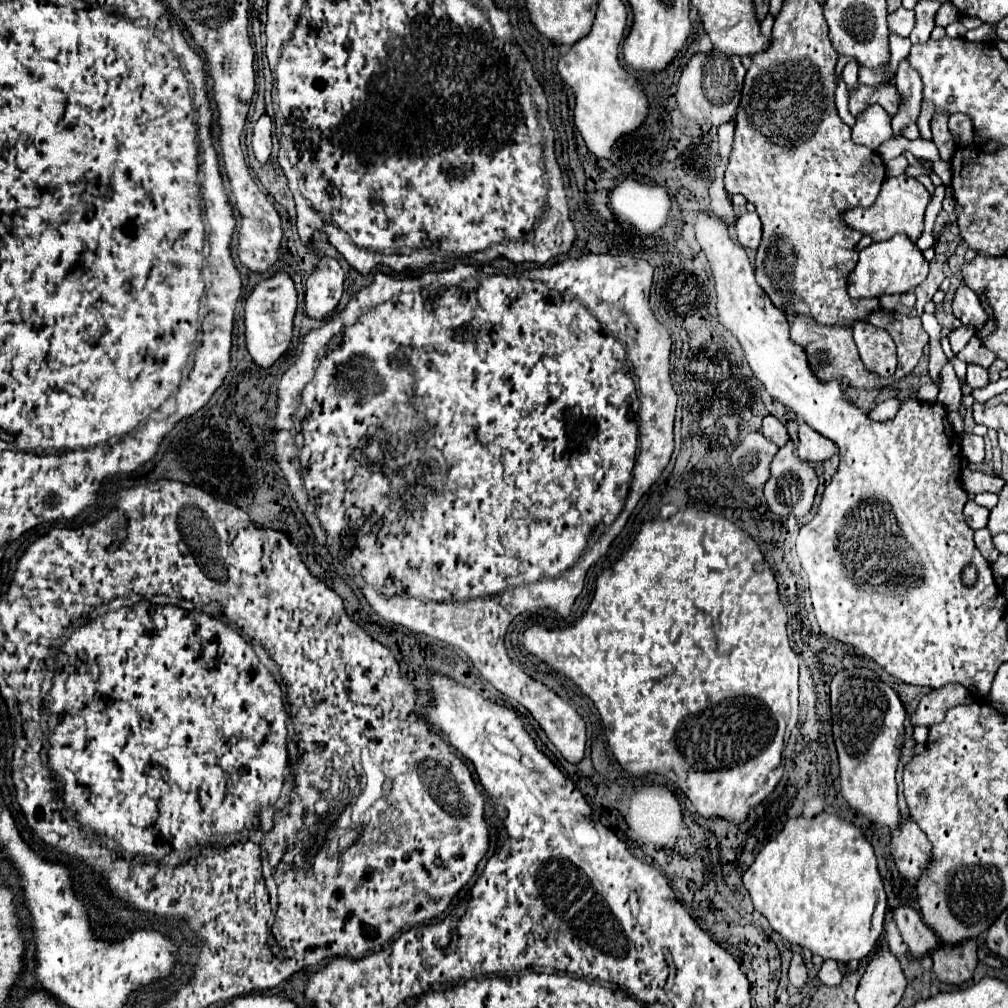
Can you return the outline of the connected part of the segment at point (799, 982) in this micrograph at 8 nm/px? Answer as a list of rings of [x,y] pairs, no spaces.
[[[797,954],[791,960],[791,968],[789,968],[789,980],[795,988],[801,988],[807,982],[807,966],[803,962],[803,958]]]

